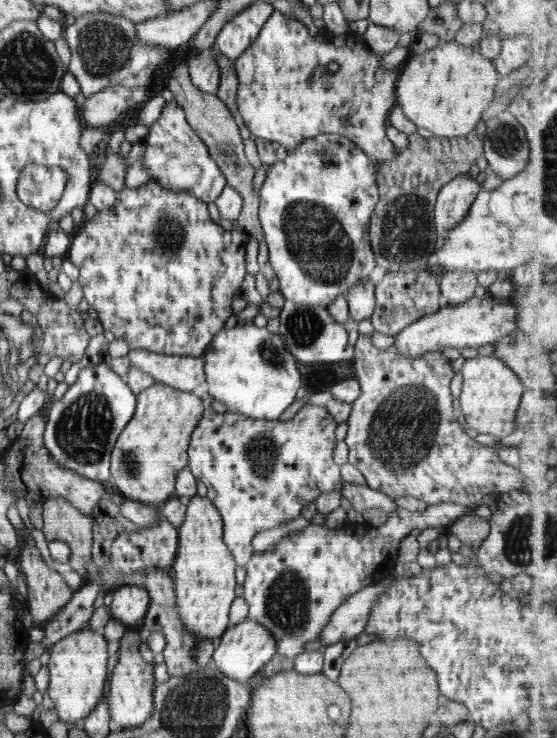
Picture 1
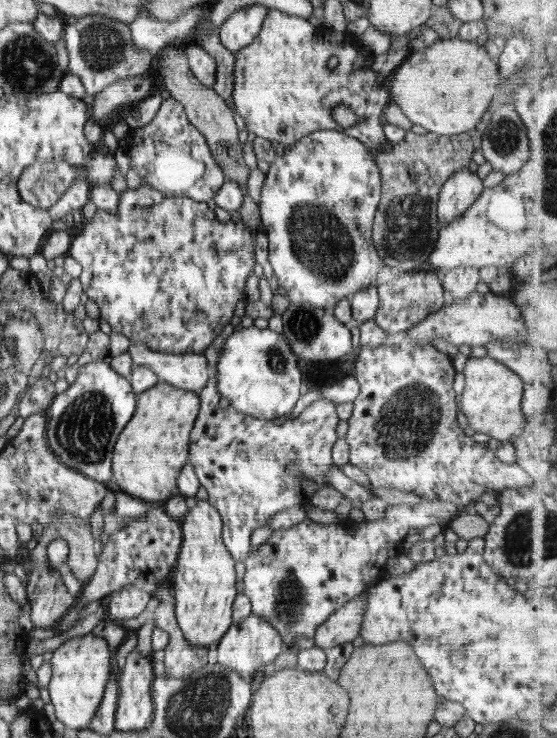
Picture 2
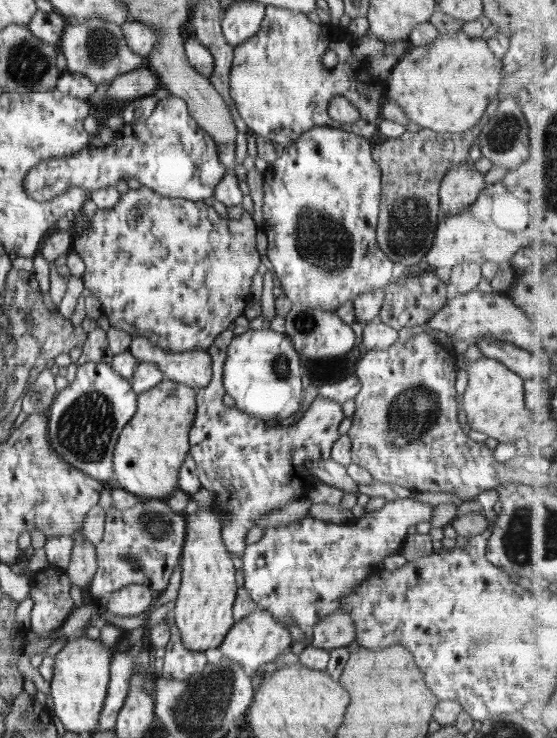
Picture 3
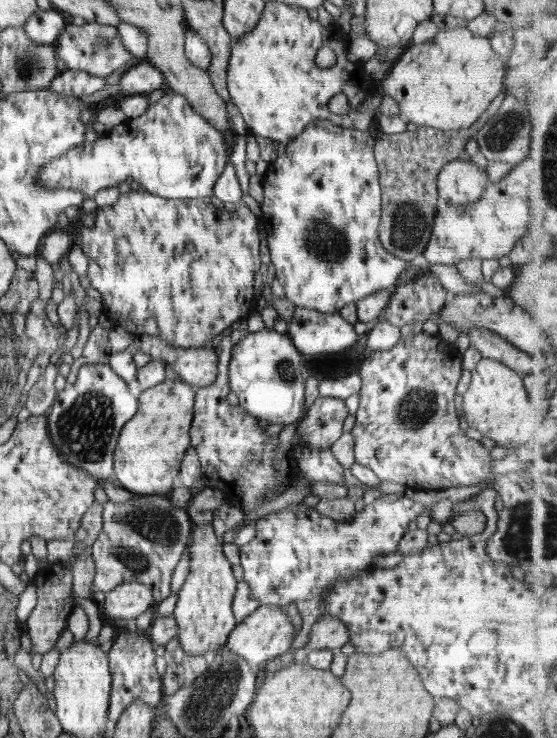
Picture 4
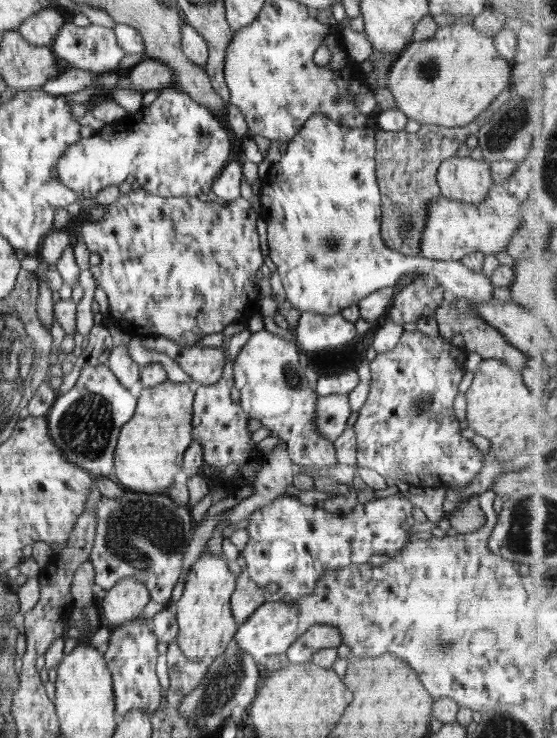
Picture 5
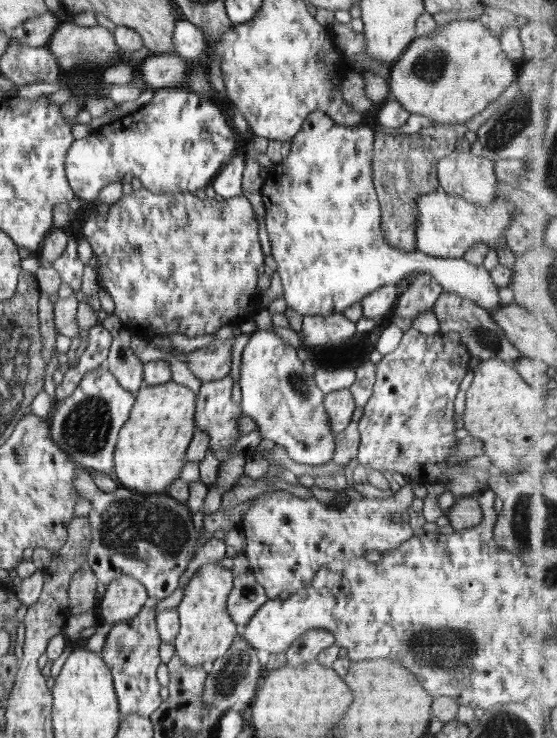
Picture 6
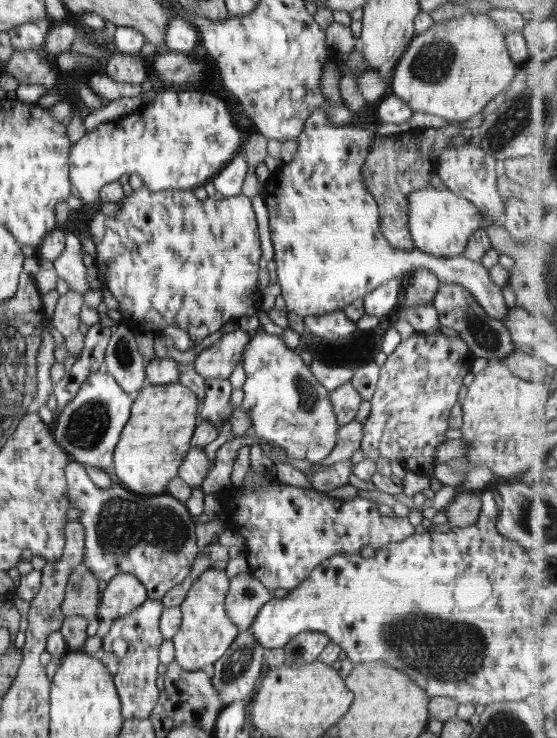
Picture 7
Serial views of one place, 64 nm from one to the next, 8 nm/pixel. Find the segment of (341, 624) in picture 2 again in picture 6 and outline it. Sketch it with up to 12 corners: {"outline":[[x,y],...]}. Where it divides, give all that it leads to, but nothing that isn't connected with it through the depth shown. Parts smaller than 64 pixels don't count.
{"outline":[[326,630],[307,631],[285,650],[287,664],[314,662],[334,644]]}

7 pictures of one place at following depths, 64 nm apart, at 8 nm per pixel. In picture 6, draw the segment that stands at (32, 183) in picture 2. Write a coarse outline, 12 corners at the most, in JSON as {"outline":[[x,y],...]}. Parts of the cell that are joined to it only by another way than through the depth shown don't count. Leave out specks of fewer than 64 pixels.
{"outline":[[178,87],[73,142],[84,202],[134,177],[153,193],[205,190],[236,132]]}

